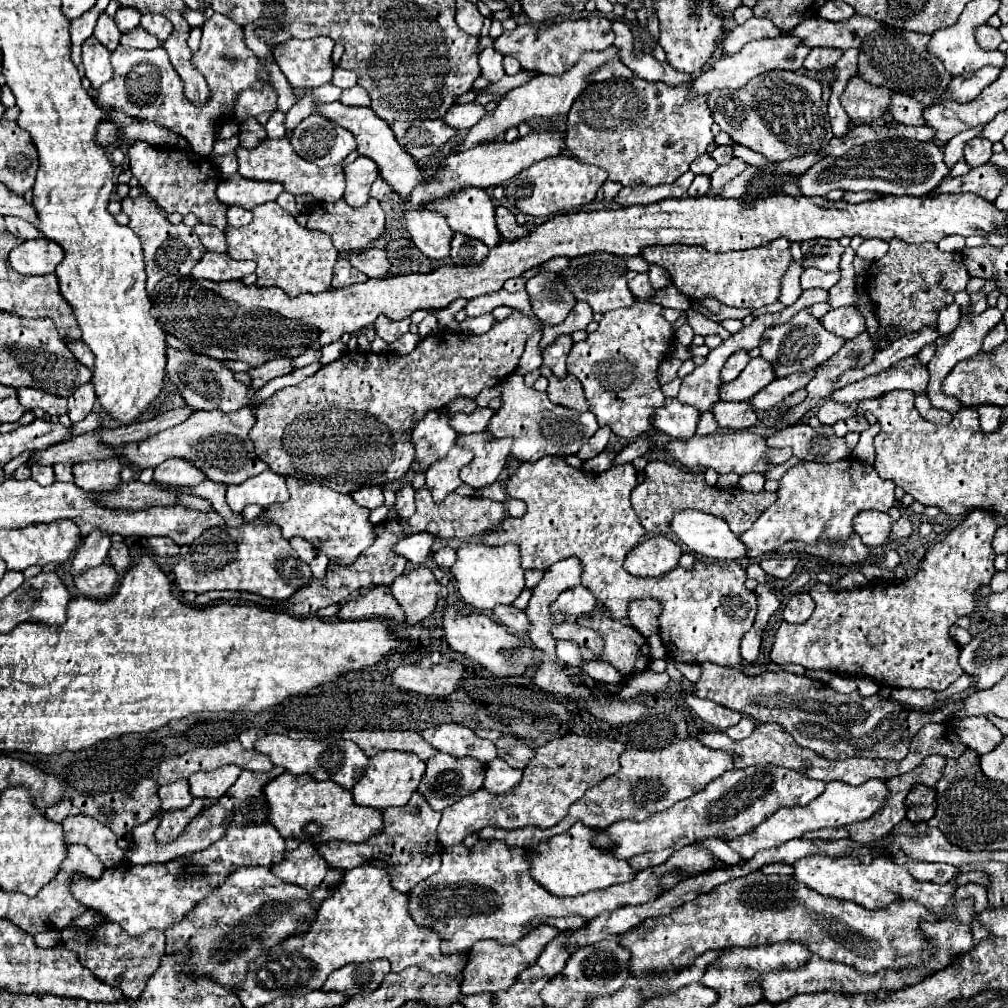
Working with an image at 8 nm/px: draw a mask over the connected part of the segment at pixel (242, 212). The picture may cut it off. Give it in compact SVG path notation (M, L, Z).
M229 207L227 211L227 225L229 227L243 227L249 225L253 219L253 213L249 209L241 209L241 207Z

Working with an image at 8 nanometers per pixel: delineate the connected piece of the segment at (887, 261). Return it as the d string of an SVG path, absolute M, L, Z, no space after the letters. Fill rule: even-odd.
M893 239L893 241L889 241L889 253L885 257L877 259L873 263L871 271L867 273L865 291L867 291L869 299L875 303L877 321L887 329L897 327L897 333L891 335L891 339L895 341L895 339L903 337L905 333L917 331L917 329L921 329L925 325L929 325L929 327L937 325L939 311L953 301L953 295L957 291L965 291L967 281L969 281L969 275L967 275L967 269L963 265L961 253L943 253L935 243L907 245L907 243L899 241L899 239Z

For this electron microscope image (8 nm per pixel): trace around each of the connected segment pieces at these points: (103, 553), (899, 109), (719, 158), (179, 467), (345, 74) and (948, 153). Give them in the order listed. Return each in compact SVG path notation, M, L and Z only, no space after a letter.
M91 531L91 535L87 535L83 539L83 545L75 551L71 575L77 575L77 573L83 573L85 569L101 565L107 557L109 547L111 547L111 537L105 531Z
M895 93L891 97L891 101L893 103L889 107L889 113L893 115L895 121L905 123L905 125L921 125L921 123L925 123L923 121L923 105L917 103L915 99Z
M737 143L727 145L727 147L717 147L711 157L713 157L719 165L725 165L725 163L729 163L729 161L733 159L733 147L735 147L735 145L737 145Z
M171 457L165 463L161 463L159 467L155 467L153 477L155 477L155 481L169 483L169 485L197 485L207 479L199 469L191 467L191 463L187 463L185 459L179 459L179 457Z
M337 67L337 69L335 69L335 75L333 75L333 85L341 87L341 89L355 87L355 85L357 85L357 73L355 73L355 71L347 71L347 69Z
M979 125L977 127L967 129L963 131L963 133L959 133L959 135L955 135L949 143L947 143L947 147L943 147L943 161L945 161L945 165L947 167L953 167L961 157L963 157L963 145L969 141L969 139L973 139L983 131L985 125Z

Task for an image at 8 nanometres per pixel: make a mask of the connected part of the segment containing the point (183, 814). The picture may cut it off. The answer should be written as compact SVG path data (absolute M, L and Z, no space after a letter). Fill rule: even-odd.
M193 799L193 803L181 811L165 811L161 817L161 823L155 831L155 837L159 843L169 843L173 839L179 837L179 833L183 833L183 829L187 827L187 823L201 813L203 809L203 799Z

